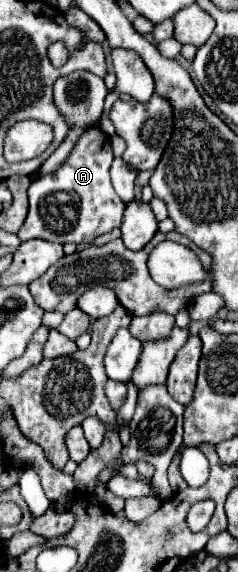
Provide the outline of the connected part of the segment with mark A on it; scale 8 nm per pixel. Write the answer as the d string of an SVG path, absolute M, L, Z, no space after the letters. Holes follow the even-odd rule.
M92 126L76 144L72 156L54 172L42 178L36 178L28 190L30 212L22 228L18 230L20 240L48 240L58 244L88 244L94 242L96 236L110 232L120 226L124 202L116 196L110 182L110 164L112 164L112 148L108 136ZM64 192L72 200L48 200L48 196Z

